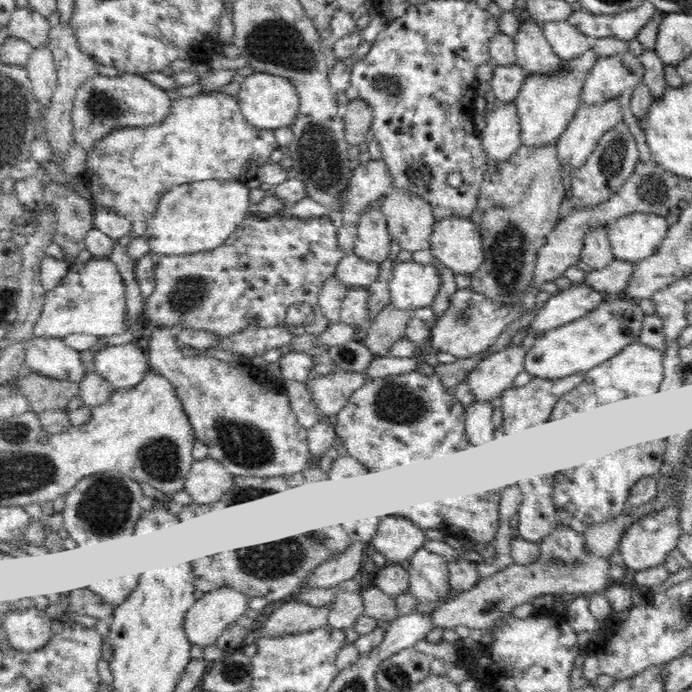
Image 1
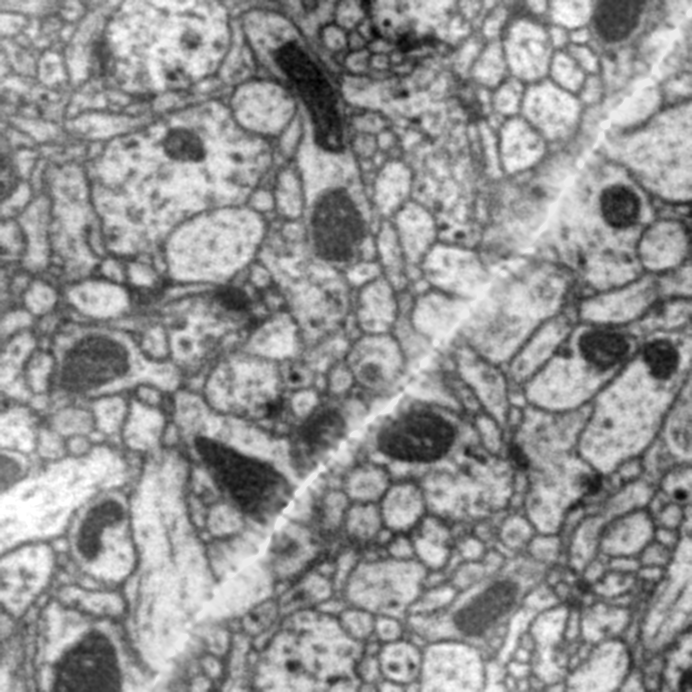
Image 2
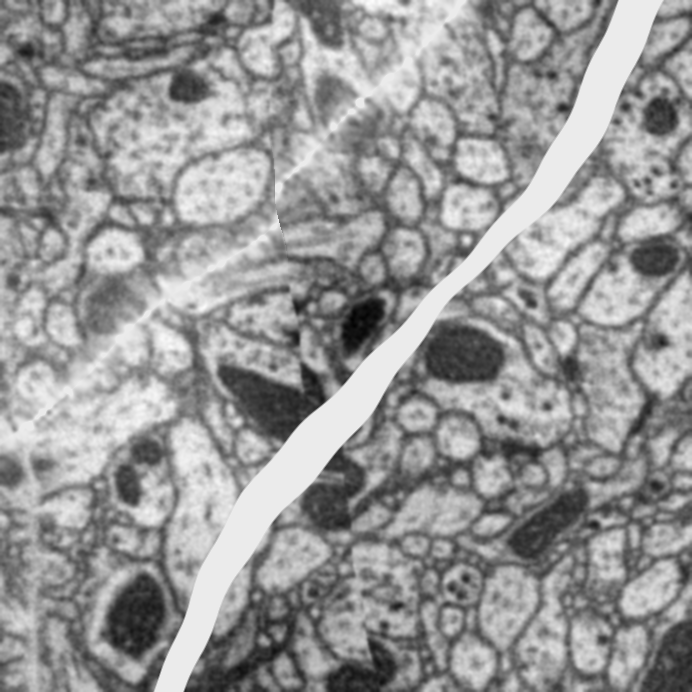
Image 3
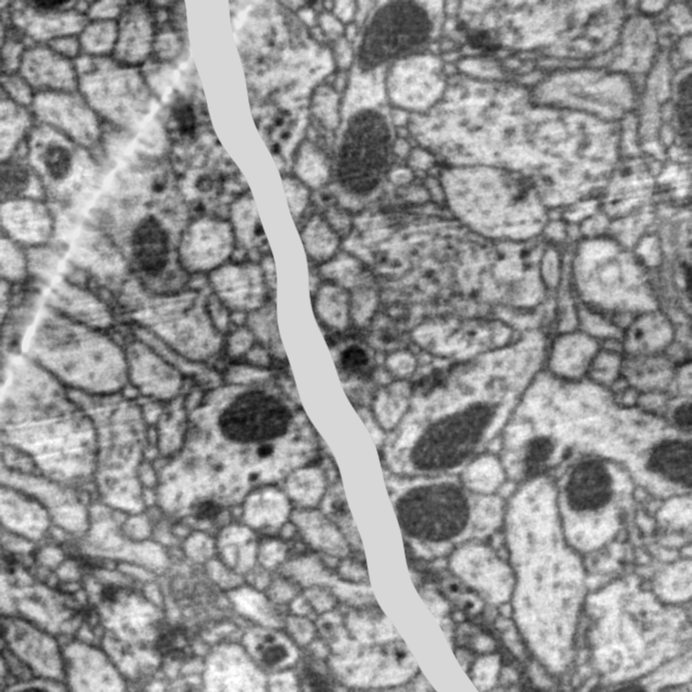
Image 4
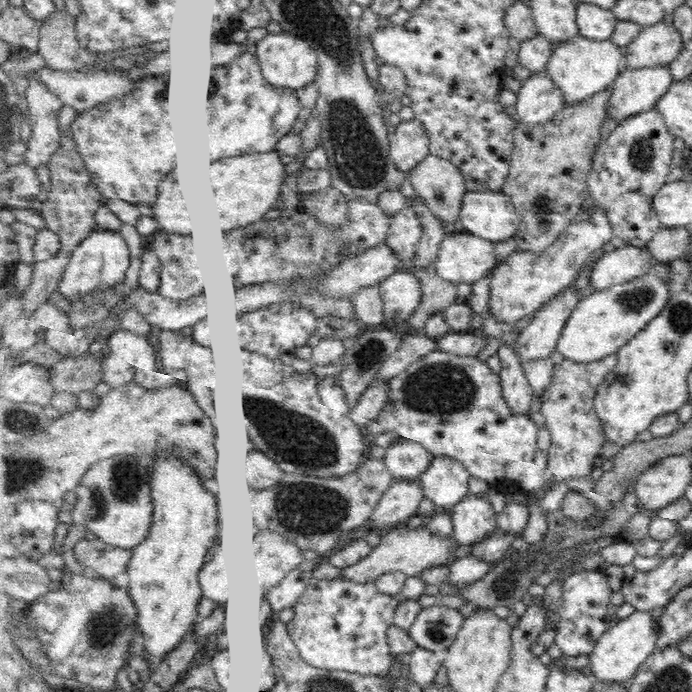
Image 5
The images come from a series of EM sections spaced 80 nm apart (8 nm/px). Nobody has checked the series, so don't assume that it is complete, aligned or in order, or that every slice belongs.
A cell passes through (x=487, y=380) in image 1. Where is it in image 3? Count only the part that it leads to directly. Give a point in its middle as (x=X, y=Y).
(x=566, y=292)

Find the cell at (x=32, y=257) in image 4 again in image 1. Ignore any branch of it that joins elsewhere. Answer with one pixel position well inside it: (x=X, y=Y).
(x=615, y=279)

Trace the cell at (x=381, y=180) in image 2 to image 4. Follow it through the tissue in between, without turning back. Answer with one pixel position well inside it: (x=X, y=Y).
(x=311, y=166)

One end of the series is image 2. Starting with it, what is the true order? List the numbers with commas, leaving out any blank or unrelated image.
2, 3, 5, 4, 1

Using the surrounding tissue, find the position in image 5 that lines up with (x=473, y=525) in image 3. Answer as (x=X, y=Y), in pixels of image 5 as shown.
(x=452, y=565)

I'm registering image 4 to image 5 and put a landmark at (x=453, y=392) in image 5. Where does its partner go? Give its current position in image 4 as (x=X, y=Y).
(x=239, y=422)

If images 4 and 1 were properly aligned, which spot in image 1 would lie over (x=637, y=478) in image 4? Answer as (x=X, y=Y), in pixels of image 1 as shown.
(x=61, y=491)

